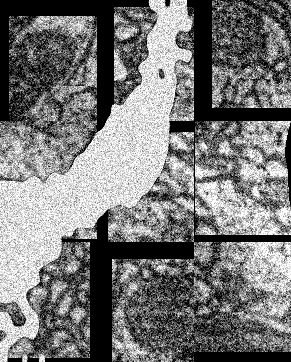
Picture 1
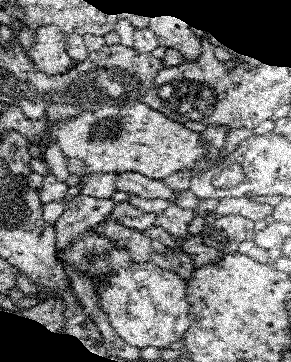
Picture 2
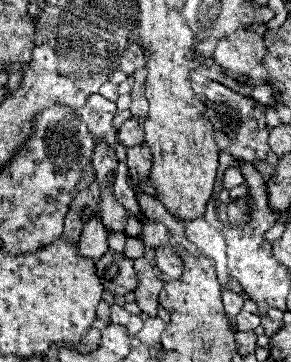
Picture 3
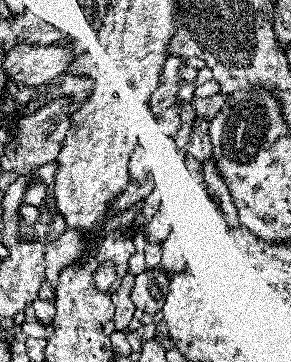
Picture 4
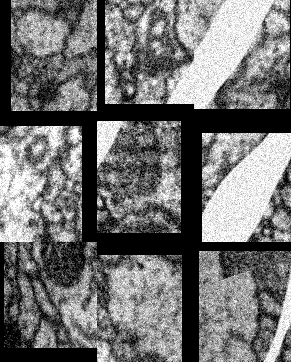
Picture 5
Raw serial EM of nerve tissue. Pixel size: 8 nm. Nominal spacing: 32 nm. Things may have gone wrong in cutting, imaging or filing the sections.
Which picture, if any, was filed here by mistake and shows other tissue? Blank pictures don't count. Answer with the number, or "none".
1

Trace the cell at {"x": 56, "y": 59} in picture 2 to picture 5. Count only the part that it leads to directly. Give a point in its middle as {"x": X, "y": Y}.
{"x": 42, "y": 36}

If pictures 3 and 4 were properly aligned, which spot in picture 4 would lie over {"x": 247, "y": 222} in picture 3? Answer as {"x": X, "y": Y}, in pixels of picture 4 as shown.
{"x": 20, "y": 238}

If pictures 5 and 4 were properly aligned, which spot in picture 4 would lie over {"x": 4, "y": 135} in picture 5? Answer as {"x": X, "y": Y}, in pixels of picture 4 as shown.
{"x": 71, "y": 261}

